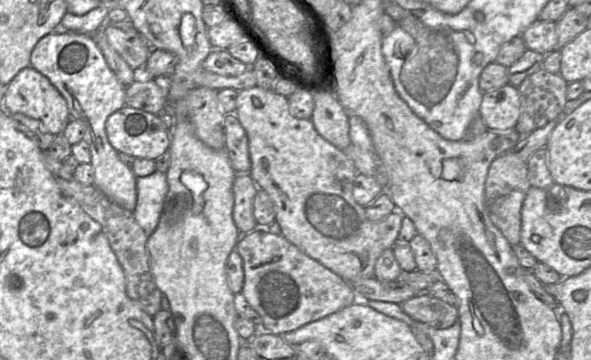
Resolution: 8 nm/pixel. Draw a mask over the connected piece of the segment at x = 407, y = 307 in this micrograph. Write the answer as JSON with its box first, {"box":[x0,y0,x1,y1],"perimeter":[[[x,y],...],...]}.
{"box":[399,292,458,329],"perimeter":[[[427,292],[419,293],[399,305],[412,319],[432,328],[447,329],[458,320],[458,311],[455,307]]]}

